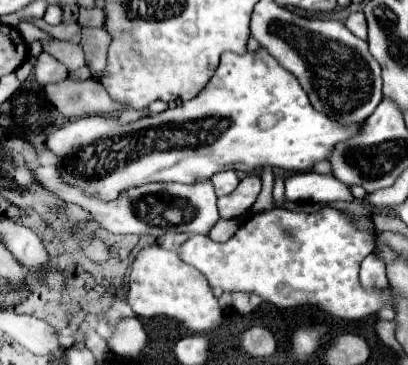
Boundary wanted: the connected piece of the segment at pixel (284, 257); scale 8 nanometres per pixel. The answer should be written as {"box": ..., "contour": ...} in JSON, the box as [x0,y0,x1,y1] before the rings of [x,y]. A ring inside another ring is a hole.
{"box":[178,206,392,320],"contour":[[[322,206],[316,212],[300,212],[300,210],[286,210],[286,208],[274,208],[272,212],[264,214],[254,214],[244,220],[244,224],[238,228],[238,232],[224,244],[210,240],[208,236],[194,234],[190,236],[180,248],[178,254],[180,258],[200,270],[210,286],[220,286],[226,292],[240,290],[240,292],[256,292],[260,294],[266,302],[278,306],[278,308],[294,308],[294,306],[304,306],[312,304],[322,308],[324,312],[352,320],[352,318],[364,318],[374,312],[386,302],[392,300],[392,290],[384,292],[366,292],[360,282],[358,282],[358,270],[360,262],[372,252],[374,248],[374,238],[368,232],[356,230],[344,214],[330,206]],[[286,232],[292,232],[286,236]]]}

